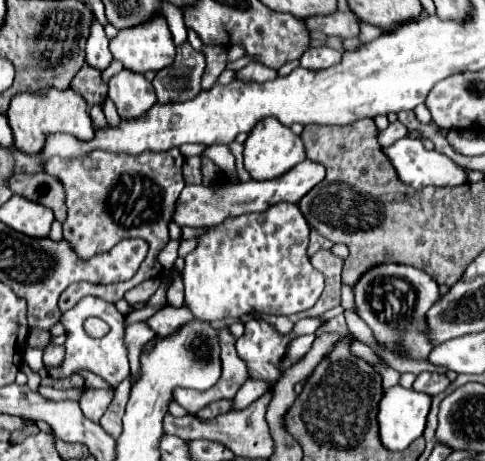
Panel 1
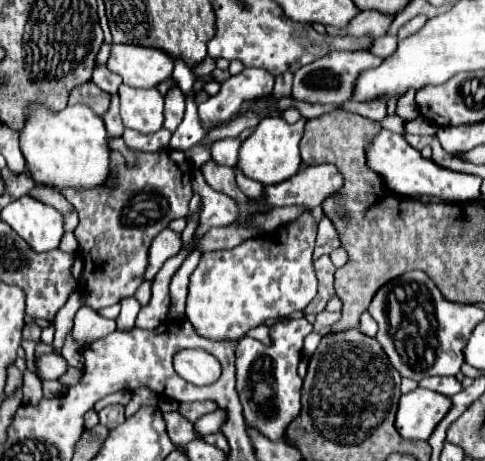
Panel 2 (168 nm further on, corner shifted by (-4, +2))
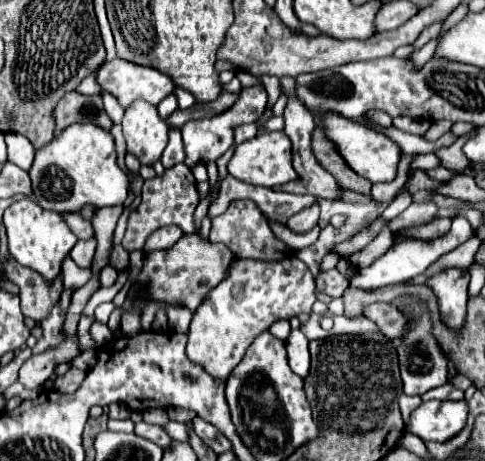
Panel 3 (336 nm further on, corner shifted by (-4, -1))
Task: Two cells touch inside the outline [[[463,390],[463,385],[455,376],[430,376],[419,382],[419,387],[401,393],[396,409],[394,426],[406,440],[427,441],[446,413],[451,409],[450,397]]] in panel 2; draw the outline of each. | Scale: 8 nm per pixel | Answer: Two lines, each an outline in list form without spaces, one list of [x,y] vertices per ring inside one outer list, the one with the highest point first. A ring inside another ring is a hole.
[[[430,376],[420,381],[419,387],[439,392],[446,397],[454,396],[463,390],[463,385],[455,376]]]
[[[415,387],[411,392],[401,393],[394,426],[401,438],[427,441],[450,409],[450,397]]]

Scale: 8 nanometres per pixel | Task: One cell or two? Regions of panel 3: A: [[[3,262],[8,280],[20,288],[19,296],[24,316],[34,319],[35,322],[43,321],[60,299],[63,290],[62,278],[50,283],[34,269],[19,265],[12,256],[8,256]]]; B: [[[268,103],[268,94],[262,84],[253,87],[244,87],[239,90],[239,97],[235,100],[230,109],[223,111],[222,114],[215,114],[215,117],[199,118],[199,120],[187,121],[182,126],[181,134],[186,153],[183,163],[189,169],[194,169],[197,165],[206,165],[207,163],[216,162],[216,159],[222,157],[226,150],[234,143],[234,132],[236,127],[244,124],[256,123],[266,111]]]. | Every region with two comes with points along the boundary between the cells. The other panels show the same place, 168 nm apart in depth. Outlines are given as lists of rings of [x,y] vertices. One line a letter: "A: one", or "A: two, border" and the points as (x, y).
A: one
B: one

